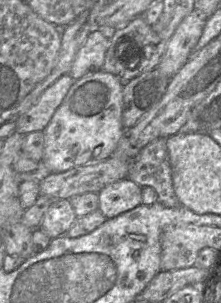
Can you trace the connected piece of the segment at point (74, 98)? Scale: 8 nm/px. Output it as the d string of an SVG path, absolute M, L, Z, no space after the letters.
M99 70L75 80L49 124L44 128L44 154L42 161L53 174L70 170L110 157L123 135L123 84L113 74Z

